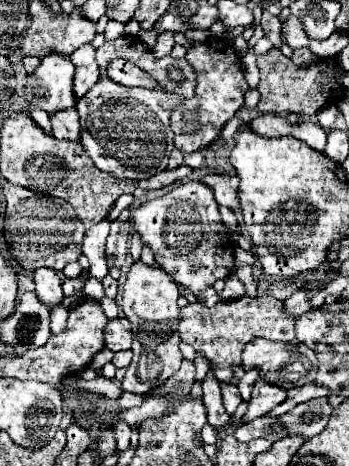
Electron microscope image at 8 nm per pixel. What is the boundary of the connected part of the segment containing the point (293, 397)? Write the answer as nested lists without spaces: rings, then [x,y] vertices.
[[[310,383],[310,385],[302,385],[302,387],[292,387],[288,391],[288,399],[284,403],[280,403],[278,407],[274,407],[274,411],[270,411],[268,415],[270,417],[276,417],[276,415],[284,415],[286,411],[290,411],[292,407],[296,407],[298,403],[304,403],[304,401],[310,401],[314,397],[328,397],[330,391],[316,385],[316,383]]]

